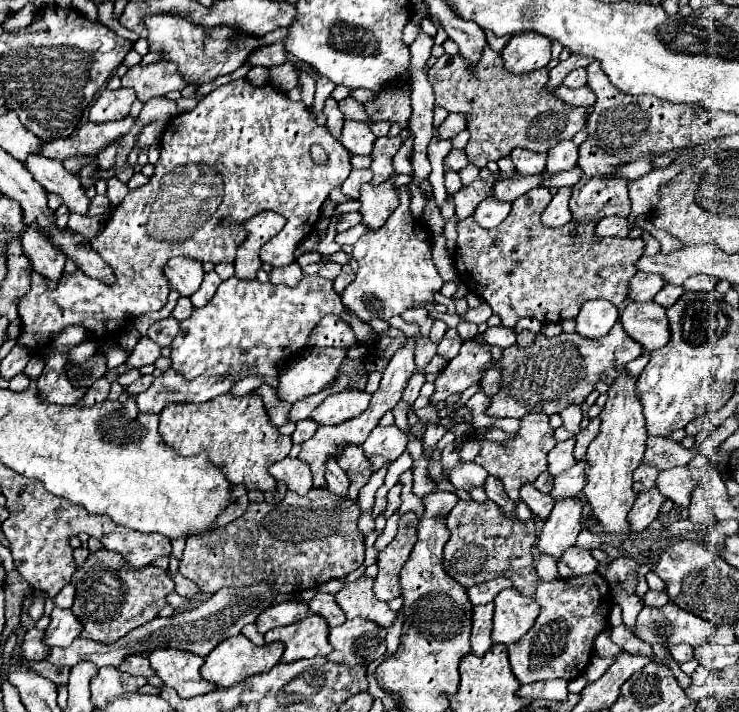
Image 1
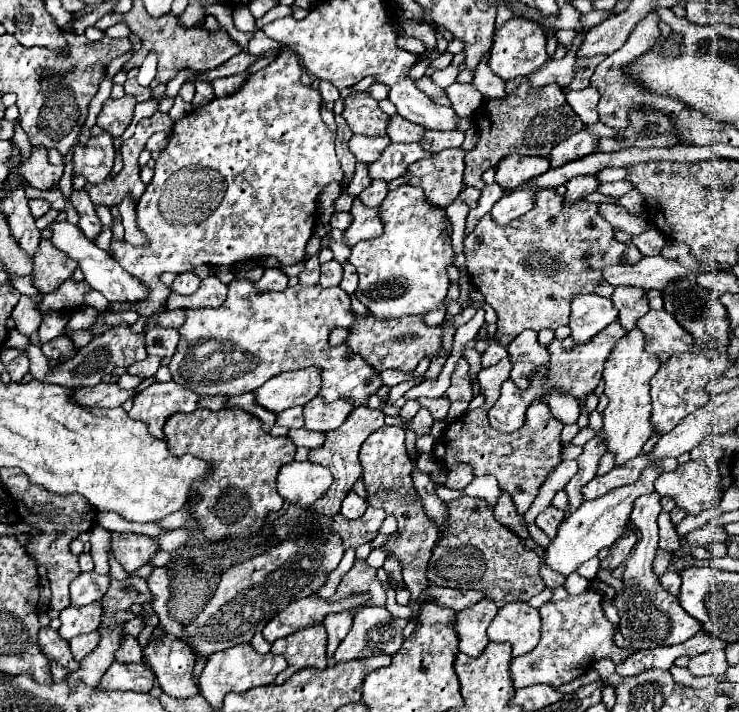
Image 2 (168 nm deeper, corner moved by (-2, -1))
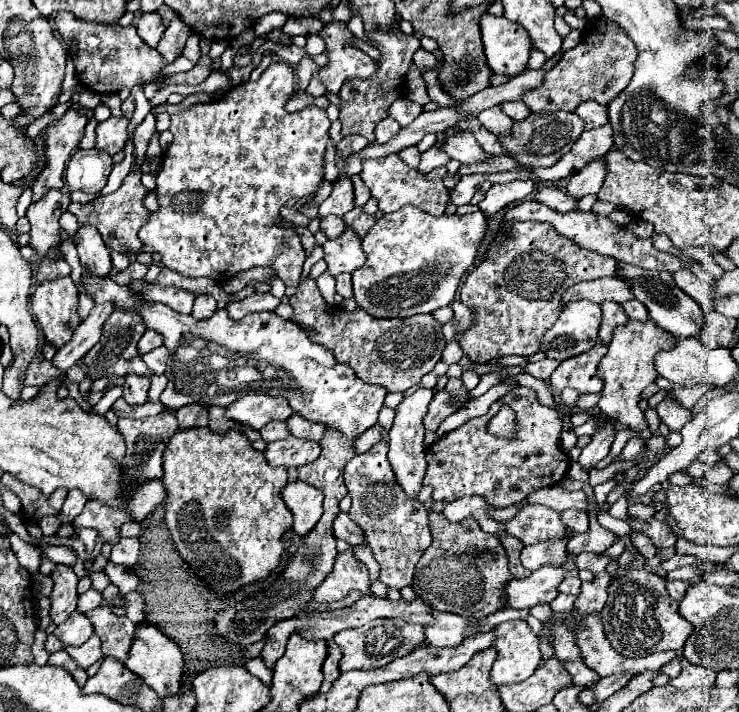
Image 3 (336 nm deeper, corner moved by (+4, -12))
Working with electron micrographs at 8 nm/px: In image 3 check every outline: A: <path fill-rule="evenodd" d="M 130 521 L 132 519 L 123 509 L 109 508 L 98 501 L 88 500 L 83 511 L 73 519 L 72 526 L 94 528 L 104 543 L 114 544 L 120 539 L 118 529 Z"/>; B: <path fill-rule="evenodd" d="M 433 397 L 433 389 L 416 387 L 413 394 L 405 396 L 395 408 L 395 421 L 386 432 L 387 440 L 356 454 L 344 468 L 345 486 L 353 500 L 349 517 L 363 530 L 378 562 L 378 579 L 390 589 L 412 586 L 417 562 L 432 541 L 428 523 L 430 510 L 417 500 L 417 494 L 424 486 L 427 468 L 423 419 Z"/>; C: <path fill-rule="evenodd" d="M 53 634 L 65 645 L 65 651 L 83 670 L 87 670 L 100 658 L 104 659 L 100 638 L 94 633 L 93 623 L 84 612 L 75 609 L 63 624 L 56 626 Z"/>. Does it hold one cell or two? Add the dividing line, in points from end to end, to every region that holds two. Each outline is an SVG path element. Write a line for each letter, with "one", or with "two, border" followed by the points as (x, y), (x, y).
A: one
B: two, border (387, 440), (388, 464), (396, 481), (409, 498), (416, 499)
C: two, border (94, 633), (83, 643), (76, 646), (67, 645), (65, 647)

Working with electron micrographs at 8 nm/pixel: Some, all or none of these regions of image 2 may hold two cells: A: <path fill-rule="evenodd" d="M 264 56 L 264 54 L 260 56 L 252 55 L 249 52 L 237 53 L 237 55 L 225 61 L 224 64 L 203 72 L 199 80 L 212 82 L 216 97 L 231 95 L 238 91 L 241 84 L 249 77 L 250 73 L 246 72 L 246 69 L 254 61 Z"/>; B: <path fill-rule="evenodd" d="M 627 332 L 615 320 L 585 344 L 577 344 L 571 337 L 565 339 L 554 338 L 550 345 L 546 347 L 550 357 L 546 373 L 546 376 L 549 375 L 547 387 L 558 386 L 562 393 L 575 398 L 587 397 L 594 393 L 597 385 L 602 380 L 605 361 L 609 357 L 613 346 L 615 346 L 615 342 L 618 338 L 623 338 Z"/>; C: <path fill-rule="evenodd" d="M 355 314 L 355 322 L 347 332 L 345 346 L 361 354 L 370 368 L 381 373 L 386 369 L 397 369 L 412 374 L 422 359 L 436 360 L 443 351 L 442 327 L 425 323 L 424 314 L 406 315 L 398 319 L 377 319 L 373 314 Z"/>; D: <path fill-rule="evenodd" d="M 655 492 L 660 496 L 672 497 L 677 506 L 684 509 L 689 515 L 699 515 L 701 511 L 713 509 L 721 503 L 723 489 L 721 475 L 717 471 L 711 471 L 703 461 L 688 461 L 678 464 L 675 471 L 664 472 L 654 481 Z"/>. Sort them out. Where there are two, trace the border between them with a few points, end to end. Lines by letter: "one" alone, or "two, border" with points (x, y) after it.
A: two, border (245, 72), (222, 76), (212, 82)
B: one
C: one
D: one

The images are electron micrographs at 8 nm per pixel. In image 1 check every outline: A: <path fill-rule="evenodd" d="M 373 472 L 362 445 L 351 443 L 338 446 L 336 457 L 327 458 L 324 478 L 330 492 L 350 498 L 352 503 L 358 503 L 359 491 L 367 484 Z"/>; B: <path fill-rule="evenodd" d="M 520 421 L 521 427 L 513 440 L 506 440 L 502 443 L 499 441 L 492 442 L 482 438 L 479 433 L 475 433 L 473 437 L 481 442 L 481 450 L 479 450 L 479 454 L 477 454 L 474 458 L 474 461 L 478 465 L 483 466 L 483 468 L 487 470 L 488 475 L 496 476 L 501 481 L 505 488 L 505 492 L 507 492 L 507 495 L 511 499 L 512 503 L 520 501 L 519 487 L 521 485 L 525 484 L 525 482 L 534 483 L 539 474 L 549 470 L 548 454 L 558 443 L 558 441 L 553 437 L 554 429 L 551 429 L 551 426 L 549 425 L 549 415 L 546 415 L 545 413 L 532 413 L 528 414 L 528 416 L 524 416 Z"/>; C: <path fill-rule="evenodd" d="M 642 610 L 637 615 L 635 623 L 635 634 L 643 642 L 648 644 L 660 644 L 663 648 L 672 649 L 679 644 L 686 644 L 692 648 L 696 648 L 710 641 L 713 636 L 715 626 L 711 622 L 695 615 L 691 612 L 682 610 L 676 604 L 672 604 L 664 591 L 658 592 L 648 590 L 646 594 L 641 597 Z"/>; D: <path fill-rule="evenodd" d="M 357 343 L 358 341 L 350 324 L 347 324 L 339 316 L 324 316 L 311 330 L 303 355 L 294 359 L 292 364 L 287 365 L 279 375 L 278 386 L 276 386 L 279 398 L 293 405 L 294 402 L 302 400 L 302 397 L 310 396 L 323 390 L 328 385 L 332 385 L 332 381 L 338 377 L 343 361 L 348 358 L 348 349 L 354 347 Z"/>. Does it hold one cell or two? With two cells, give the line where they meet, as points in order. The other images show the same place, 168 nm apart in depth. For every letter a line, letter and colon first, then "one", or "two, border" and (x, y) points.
A: two, border (336, 457), (335, 459), (339, 467), (349, 481), (347, 488), (348, 496)
B: one
C: two, border (670, 601), (662, 607), (642, 607)
D: two, border (348, 348), (345, 346), (325, 346), (305, 351)

